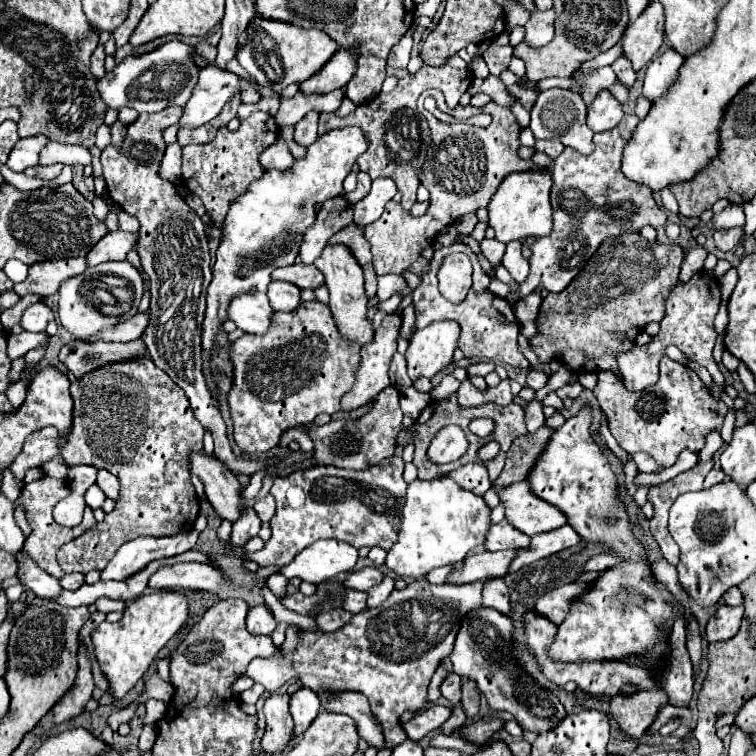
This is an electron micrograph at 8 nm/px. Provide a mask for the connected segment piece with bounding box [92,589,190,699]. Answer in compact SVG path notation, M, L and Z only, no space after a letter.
M158 589L150 595L142 595L130 601L118 623L104 621L92 631L96 659L100 661L100 667L110 681L110 693L116 699L122 699L144 677L158 651L178 633L188 615L190 605L184 593Z

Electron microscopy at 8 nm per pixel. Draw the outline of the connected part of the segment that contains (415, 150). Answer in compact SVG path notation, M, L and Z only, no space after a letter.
M459 55L448 59L448 63L432 69L430 65L424 65L418 73L408 73L402 77L398 87L392 93L380 93L376 99L360 103L354 113L346 117L338 117L334 113L322 113L318 133L324 135L328 129L336 127L360 127L368 139L366 153L360 155L360 171L366 171L372 179L376 177L392 177L398 185L398 191L402 193L402 207L410 209L416 203L416 191L420 187L418 173L426 161L426 153L430 149L430 129L428 121L418 113L416 99L422 91L436 87L444 93L450 107L456 107L460 97L466 93L466 89L472 83L472 75L468 73L468 64L462 61Z

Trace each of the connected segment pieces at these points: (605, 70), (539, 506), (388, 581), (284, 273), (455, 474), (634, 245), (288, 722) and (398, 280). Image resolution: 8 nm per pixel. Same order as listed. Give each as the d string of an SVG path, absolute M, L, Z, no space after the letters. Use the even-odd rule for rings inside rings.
M600 67L594 71L574 71L572 79L580 83L580 97L584 99L586 107L594 101L594 97L600 91L610 89L610 85L614 85L618 81L612 67Z
M526 481L498 489L498 495L506 505L506 519L530 537L566 525L566 513L534 495Z
M386 577L380 585L376 585L376 589L368 591L368 607L380 607L392 591L394 591L394 579Z
M304 263L278 267L276 271L272 271L272 279L294 283L300 289L316 289L320 283L324 283L324 275L314 265L304 265Z
M468 463L468 465L452 471L448 477L452 477L464 489L472 489L476 495L484 495L492 487L488 471L482 463Z
M624 233L624 237L604 241L604 245L600 245L600 249L588 261L588 265L564 291L548 293L542 301L542 311L536 321L540 335L530 341L534 353L540 357L542 363L560 359L562 363L570 365L574 373L598 369L612 369L614 373L620 373L616 365L616 353L628 351L628 341L624 341L622 337L630 337L634 343L636 335L644 329L648 321L660 321L664 317L664 303L668 299L670 289L678 281L682 261L684 251L680 245L674 243L664 247L658 243L642 243L642 235L638 233Z
M270 695L264 703L266 731L260 745L266 755L286 751L294 739L294 721L288 711L288 699L290 695Z
M382 275L380 279L378 279L378 299L380 301L386 301L386 299L390 299L394 293L402 293L404 297L408 297L410 295L410 289L408 289L408 285L404 283L404 277L402 275Z

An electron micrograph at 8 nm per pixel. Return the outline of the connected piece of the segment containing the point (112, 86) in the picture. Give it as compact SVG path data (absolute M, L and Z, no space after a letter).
M174 39L160 45L154 51L148 51L142 55L128 55L110 73L106 73L106 77L98 79L100 95L104 97L106 105L112 109L130 107L130 109L136 109L138 113L144 113L144 111L152 113L168 105L184 107L192 97L192 91L198 85L198 75L200 75L200 67L192 59L192 53L194 53L194 47Z

